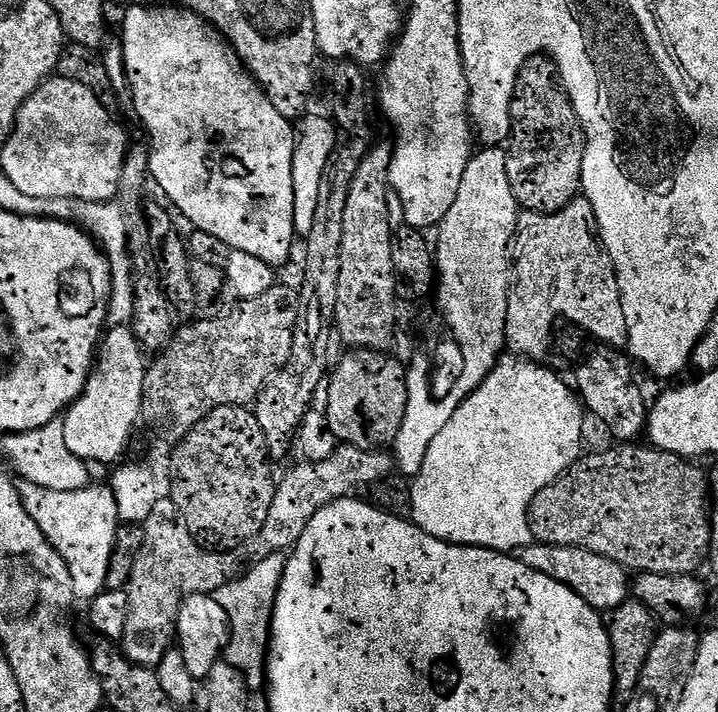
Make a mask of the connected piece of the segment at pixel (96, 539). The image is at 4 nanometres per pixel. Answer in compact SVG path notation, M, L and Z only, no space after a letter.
M20 480L18 491L26 514L38 522L38 530L42 530L50 546L54 546L54 550L58 550L66 562L72 579L73 597L77 601L91 602L100 592L105 591L104 583L110 570L116 529L121 523L111 487L46 490L46 486L34 486L34 482Z

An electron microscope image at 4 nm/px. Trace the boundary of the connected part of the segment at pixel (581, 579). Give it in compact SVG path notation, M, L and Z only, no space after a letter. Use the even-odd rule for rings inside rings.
M533 542L519 549L518 559L530 570L538 570L538 574L546 574L562 586L574 590L582 602L596 609L601 614L614 611L622 606L630 596L630 576L626 569L610 558L602 558L602 554L594 554L590 550L582 550L574 546L554 546ZM629 576L629 580L628 580Z

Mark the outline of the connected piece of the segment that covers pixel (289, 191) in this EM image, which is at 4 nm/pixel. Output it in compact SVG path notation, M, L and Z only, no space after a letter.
M179 6L132 8L124 16L122 43L130 101L152 139L148 170L168 195L167 203L180 211L193 229L222 238L234 252L254 254L273 266L286 263L292 240L297 239L292 163L298 132L293 121L274 110L274 102L266 98L231 44L197 12Z

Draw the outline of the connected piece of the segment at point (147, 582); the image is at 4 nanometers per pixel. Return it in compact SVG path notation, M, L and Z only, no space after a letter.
M349 444L337 445L324 461L304 460L299 463L279 477L262 529L232 552L214 552L202 548L188 533L176 503L170 498L158 500L153 513L142 525L142 550L138 550L126 589L128 613L122 651L130 662L153 670L160 665L176 640L176 619L186 596L203 592L215 594L219 588L247 572L253 562L276 552L289 551L306 530L310 518L322 506L351 497L356 488L371 487L394 472L394 460L387 451L352 447Z

